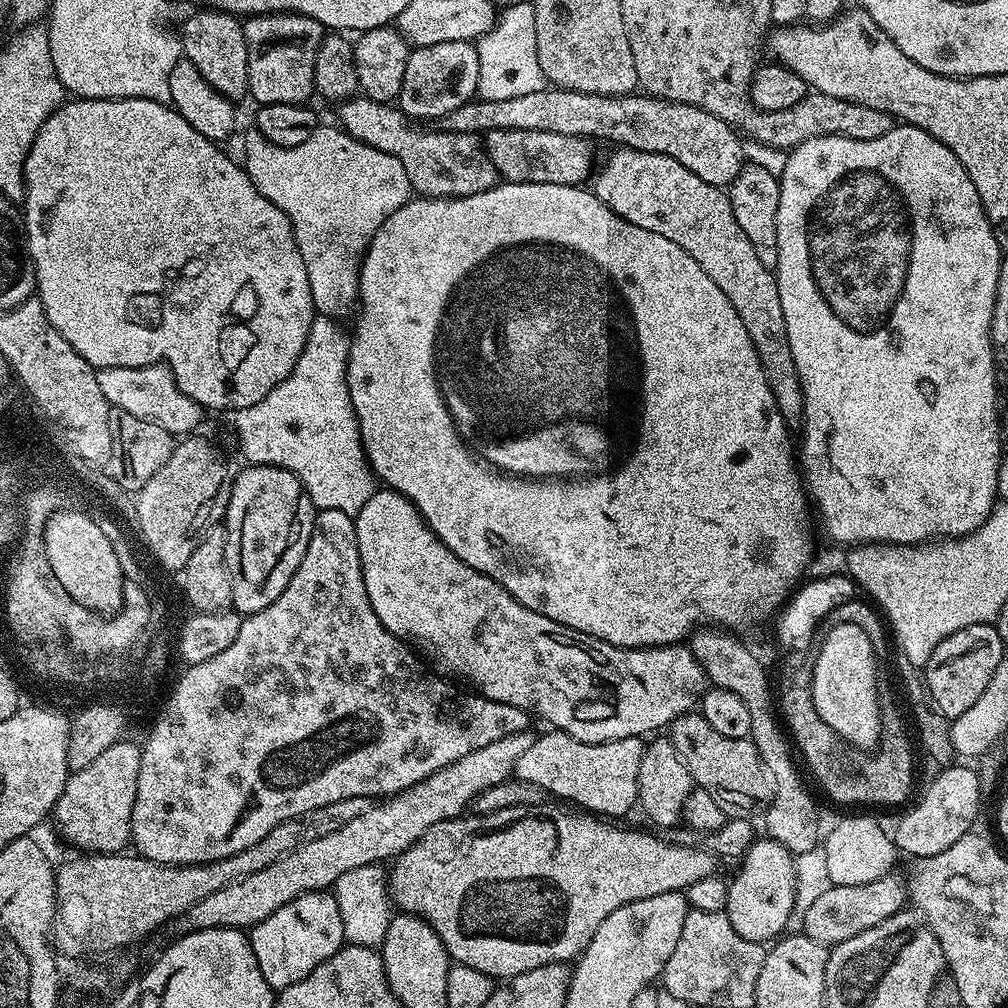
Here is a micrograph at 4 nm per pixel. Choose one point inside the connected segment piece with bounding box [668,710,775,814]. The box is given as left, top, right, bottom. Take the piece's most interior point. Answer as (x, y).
(730, 769)

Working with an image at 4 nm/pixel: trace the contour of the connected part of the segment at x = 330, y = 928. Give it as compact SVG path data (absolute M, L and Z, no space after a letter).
M328 890L307 892L294 898L294 902L286 902L282 910L274 910L270 918L252 927L250 939L254 958L258 958L258 970L262 970L262 978L266 978L273 990L302 982L314 966L326 962L326 958L333 956L346 943L338 902Z

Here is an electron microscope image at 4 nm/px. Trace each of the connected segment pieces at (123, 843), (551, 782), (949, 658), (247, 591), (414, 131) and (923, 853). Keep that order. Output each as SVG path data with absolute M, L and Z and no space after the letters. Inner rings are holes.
M121 742L118 744L108 744L108 749L103 754L98 754L98 758L94 758L90 762L90 766L86 766L86 770L78 770L69 775L68 781L64 783L62 794L56 800L56 807L54 809L54 817L56 816L56 828L73 844L76 848L84 848L85 850L94 854L118 854L121 853L124 847L129 847L130 837L132 835L132 811L134 810L134 798L138 790L138 766L140 765L140 748L137 745L127 744Z
M548 730L545 736L537 735L534 746L518 758L514 776L540 789L541 793L557 796L552 797L557 801L576 804L572 806L585 813L616 818L612 816L624 816L637 807L638 766L642 762L644 746L645 741L639 736L605 744L587 744L565 732Z
M992 624L966 626L966 630L958 630L950 634L950 638L942 638L922 669L924 687L928 689L936 711L949 722L966 714L966 710L982 698L982 690L990 686L990 678L994 678L994 670L998 670L998 662L1002 662L1005 655L1006 642Z
M254 464L244 466L241 472L235 473L232 497L226 513L224 547L226 566L230 574L232 608L235 611L241 614L261 612L284 593L290 578L294 578L294 570L298 570L306 554L306 546L310 546L317 511L310 494L306 494L302 482L290 470L280 468L277 464Z
M357 94L351 100L343 101L339 108L339 127L358 142L374 150L382 150L386 154L396 156L398 162L402 162L402 170L406 170L411 191L417 197L457 200L482 194L495 188L498 183L496 167L490 162L479 135L471 136L439 130L423 132L420 129L423 127L406 122L406 117L399 107L374 102L363 94Z
M953 766L936 773L927 781L928 789L920 796L920 801L896 824L894 839L897 849L916 860L925 860L942 850L950 850L958 838L969 835L976 824L982 797L975 767Z

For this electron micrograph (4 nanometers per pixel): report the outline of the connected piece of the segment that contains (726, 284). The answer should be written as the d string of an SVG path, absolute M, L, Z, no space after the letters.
M623 146L613 152L616 153L605 162L604 169L595 173L590 184L592 193L616 216L634 226L642 226L642 230L650 230L650 234L670 238L674 246L682 246L682 250L686 250L686 254L690 254L690 258L702 266L710 282L714 282L714 286L718 286L718 290L730 298L730 306L738 310L738 318L742 318L742 326L746 326L746 334L750 334L750 342L754 342L754 350L758 350L766 382L774 394L774 402L782 418L785 422L799 421L804 414L804 395L800 389L798 370L794 366L794 354L790 354L790 338L786 334L786 318L782 314L782 298L778 298L776 278L773 269L762 266L758 250L750 246L750 238L746 238L742 226L738 226L738 218L734 218L727 191L710 182L702 182L698 174L686 170L682 162L674 162L674 158L666 154L639 152Z

